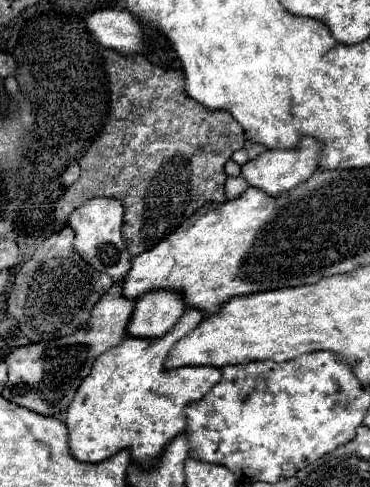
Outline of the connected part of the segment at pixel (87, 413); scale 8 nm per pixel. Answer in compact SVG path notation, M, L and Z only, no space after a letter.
M187 308L181 316L181 320L161 338L125 338L119 346L107 350L97 358L93 364L91 374L81 382L69 410L67 410L67 428L69 428L69 448L75 460L79 462L101 462L119 450L129 450L131 460L139 464L141 468L151 468L167 444L185 432L185 406L189 402L199 400L205 392L209 392L221 378L221 368L215 366L185 366L175 370L165 370L165 358L173 344L185 336L185 332L191 332L199 322L203 320L203 314L199 310Z

